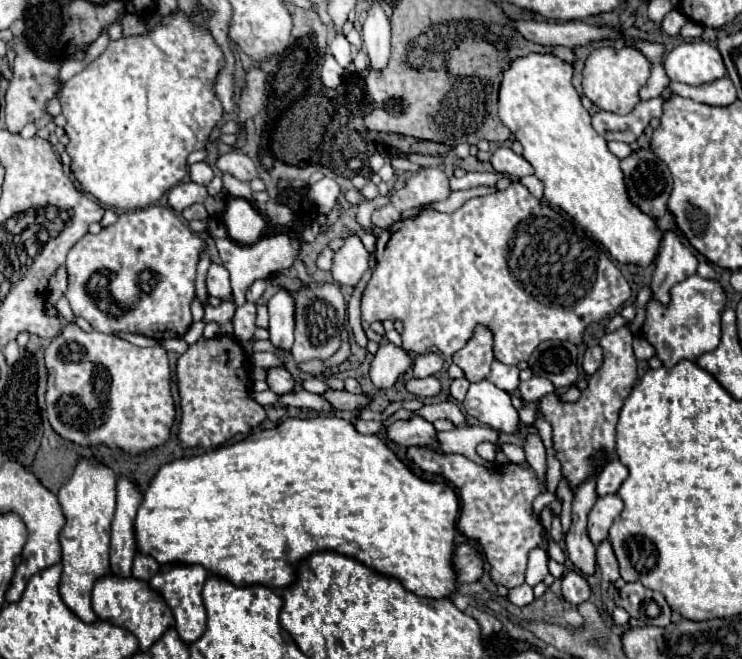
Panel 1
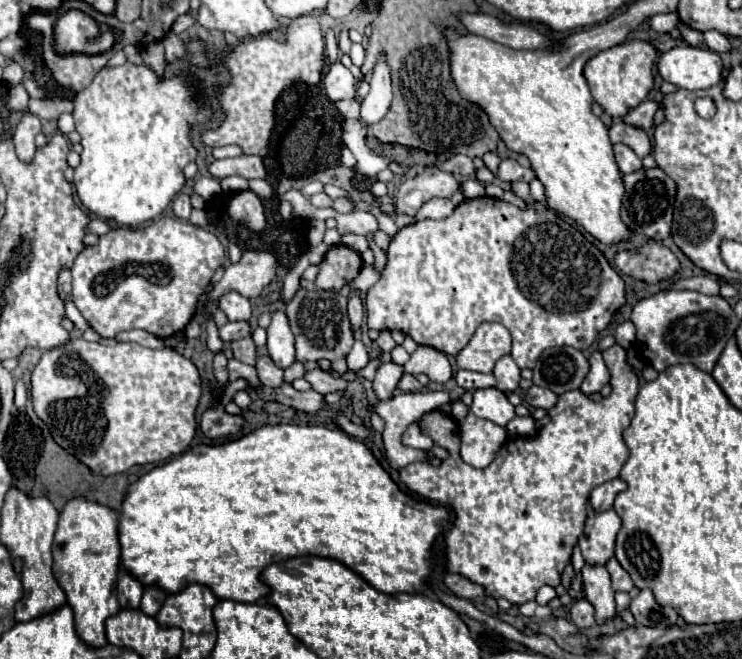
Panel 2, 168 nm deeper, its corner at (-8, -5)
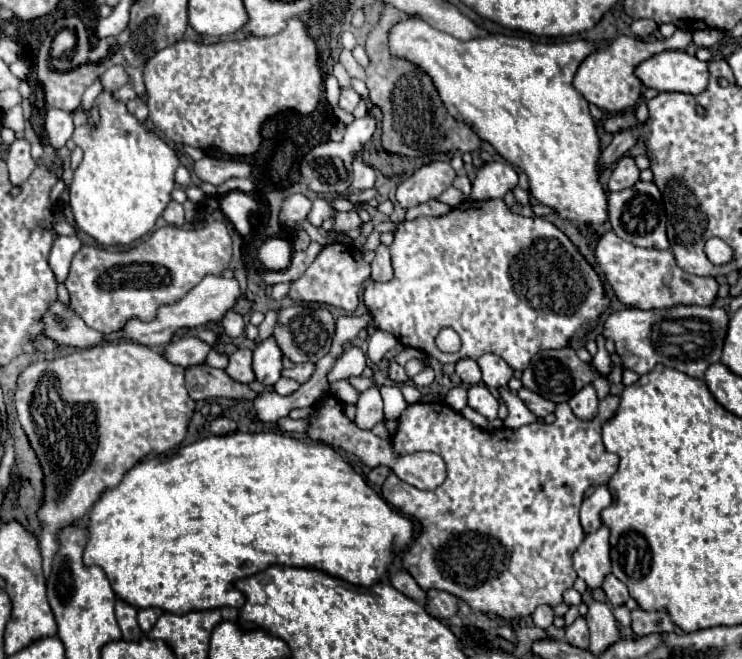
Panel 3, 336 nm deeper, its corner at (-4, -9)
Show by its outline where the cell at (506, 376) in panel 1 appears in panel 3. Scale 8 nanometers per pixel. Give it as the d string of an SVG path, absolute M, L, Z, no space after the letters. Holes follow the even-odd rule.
M485 354L477 360L481 374L483 374L483 382L489 388L505 388L509 378L513 376L513 370L505 364L505 360L501 360L501 356L495 354Z

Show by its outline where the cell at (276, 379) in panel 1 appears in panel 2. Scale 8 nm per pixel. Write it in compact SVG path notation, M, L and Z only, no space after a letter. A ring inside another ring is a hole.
M259 356L259 360L257 360L257 372L259 372L259 378L261 378L263 386L279 388L281 384L285 384L285 380L283 380L283 368L277 368L273 364L273 360L269 360L269 356Z

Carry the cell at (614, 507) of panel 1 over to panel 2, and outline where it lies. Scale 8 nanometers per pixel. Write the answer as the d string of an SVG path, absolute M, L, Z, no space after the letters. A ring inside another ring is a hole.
M613 508L605 512L587 510L585 530L579 538L579 548L589 564L605 564L613 556L615 536L621 528L621 518Z

